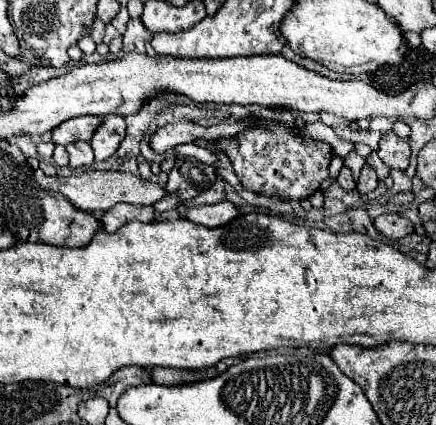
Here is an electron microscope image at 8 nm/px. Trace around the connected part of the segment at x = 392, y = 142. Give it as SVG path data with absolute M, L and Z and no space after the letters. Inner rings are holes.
M388 131L380 139L378 147L378 157L388 165L390 169L400 169L404 171L408 167L408 157L410 157L410 145L406 139L398 137L394 131Z

